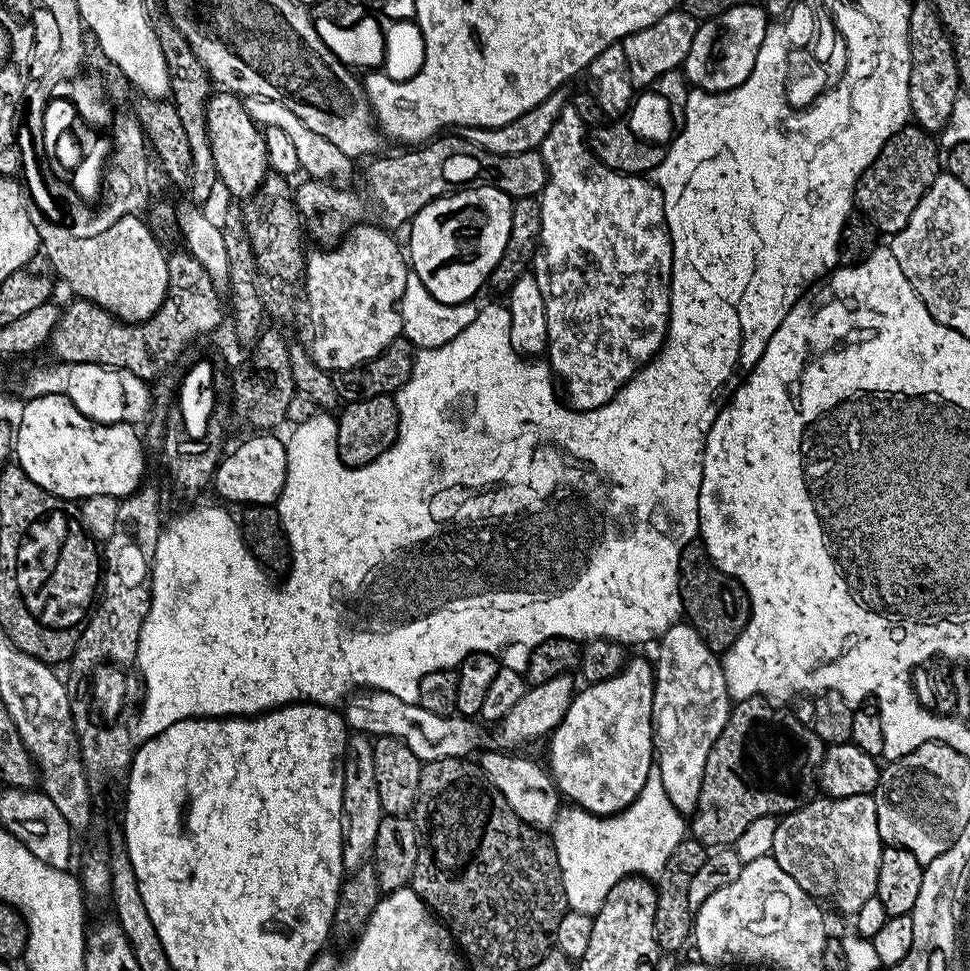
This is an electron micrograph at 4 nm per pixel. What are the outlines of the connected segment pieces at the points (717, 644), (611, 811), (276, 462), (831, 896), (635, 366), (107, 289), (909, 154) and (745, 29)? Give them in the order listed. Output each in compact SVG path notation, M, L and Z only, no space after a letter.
M700 542L687 544L682 550L678 586L684 593L685 607L682 610L692 613L693 620L696 620L700 631L704 633L708 649L717 654L727 652L748 625L748 615L752 613L752 604L748 601L744 587L712 561Z
M636 656L627 661L614 678L588 684L573 695L563 720L550 733L546 767L565 801L596 816L615 816L642 794L646 778L654 772L652 742L652 703L654 702L654 664Z
M252 434L236 449L229 451L220 461L214 477L214 489L229 505L275 505L279 501L286 482L286 444L276 434Z
M821 795L806 806L777 819L777 829L774 832L770 855L778 862L778 866L782 866L782 870L786 870L786 874L790 874L790 878L794 878L794 882L798 882L798 886L802 886L802 890L806 890L806 894L813 900L823 902L825 905L833 904L840 912L855 914L858 910L862 910L862 902L866 902L876 894L878 866L884 849L885 845L878 834L875 795L851 796L850 798Z
M570 102L564 107L562 114L558 114L558 122L554 122L550 134L546 134L546 142L542 142L538 151L548 171L548 181L538 197L542 226L540 227L540 244L536 247L530 271L536 277L538 290L542 290L542 302L546 302L546 334L548 335L546 363L552 369L553 377L562 385L562 392L567 403L577 412L589 412L611 402L620 393L621 388L645 364L649 364L655 358L664 344L664 339L668 336L668 315L672 297L672 239L668 233L668 223L664 220L664 194L651 179L645 178L643 175L616 172L610 166L604 165L588 149L586 126L582 122L582 118L578 118L578 114Z
M55 173L42 184L22 184L24 189L24 205L26 214L30 214L30 222L34 222L34 230L38 230L38 238L43 255L48 255L52 263L51 271L57 277L61 276L70 287L76 291L75 295L82 300L89 300L99 308L105 308L111 316L118 317L129 324L141 324L143 320L156 313L162 302L168 296L168 283L170 270L168 269L168 256L159 244L157 233L153 232L147 223L144 224L139 215L118 217L106 229L98 228L88 236L88 223L94 220L94 212L80 201L80 196L71 188L67 179L60 179Z
M905 126L888 139L886 146L882 146L878 158L874 158L874 162L870 162L870 166L860 175L860 183L857 184L854 193L855 203L858 205L859 211L881 233L898 233L902 230L902 226L906 226L906 222L910 222L910 214L914 214L918 202L922 202L926 190L941 171L942 152L933 133L925 132L919 126Z
M738 2L730 10L712 20L705 20L697 27L694 42L690 42L690 54L686 54L682 65L684 79L693 89L702 92L729 92L754 70L758 50L770 30L770 17L763 7Z

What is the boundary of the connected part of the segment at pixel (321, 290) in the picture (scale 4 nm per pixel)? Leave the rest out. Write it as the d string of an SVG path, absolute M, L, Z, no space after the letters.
M360 222L348 229L346 235L335 247L328 246L324 252L309 251L304 265L304 288L308 292L308 305L312 319L310 347L312 357L322 370L341 372L372 360L390 342L397 340L403 333L403 320L400 313L400 300L406 290L407 276L410 271L405 253L396 245L391 231L375 223Z

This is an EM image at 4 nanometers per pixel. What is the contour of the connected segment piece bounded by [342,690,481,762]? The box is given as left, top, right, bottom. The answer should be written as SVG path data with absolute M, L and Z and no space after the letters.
M375 690L357 691L347 697L342 715L344 723L353 733L363 734L369 738L378 736L398 738L406 742L406 746L410 746L410 750L414 750L414 754L422 762L447 756L468 758L473 755L472 751L475 753L481 747L479 746L481 725L475 719L459 714L450 716L430 714L430 710L426 710L419 702L415 704L402 702L402 698L394 698L394 694Z

